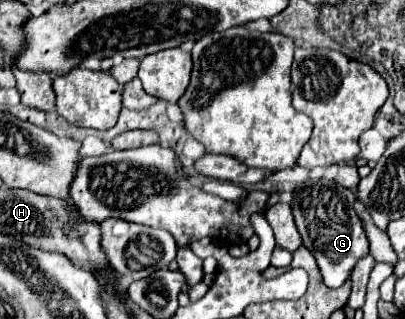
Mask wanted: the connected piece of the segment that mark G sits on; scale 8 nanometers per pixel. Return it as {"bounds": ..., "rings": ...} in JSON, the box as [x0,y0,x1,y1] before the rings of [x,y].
{"bounds":[292,179,368,287],"rings":[[[308,179],[300,183],[292,195],[292,215],[304,245],[316,257],[324,283],[328,287],[340,287],[348,279],[356,261],[368,253],[364,223],[360,223],[360,217],[354,211],[354,203],[358,199],[356,193],[352,189],[340,187],[336,181]]]}

